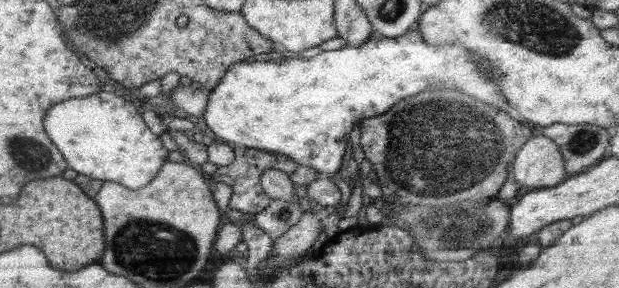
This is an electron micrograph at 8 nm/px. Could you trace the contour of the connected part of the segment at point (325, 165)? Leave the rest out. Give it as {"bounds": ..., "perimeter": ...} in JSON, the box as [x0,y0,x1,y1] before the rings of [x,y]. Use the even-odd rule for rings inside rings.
{"bounds":[204,26,509,181],"perimeter":[[[417,26],[409,29],[404,35],[398,37],[384,37],[381,33],[373,31],[371,36],[368,37],[362,45],[359,46],[346,46],[341,47],[340,49],[333,49],[330,51],[321,51],[316,54],[312,59],[307,58],[286,58],[285,60],[280,61],[253,61],[249,62],[238,62],[233,63],[224,74],[224,77],[221,77],[221,80],[209,91],[208,103],[204,108],[204,121],[206,125],[214,134],[216,134],[222,141],[225,141],[225,144],[233,146],[245,146],[248,148],[260,149],[266,152],[272,152],[274,155],[284,155],[288,159],[292,159],[294,163],[298,165],[304,165],[304,167],[310,167],[310,169],[316,170],[320,177],[326,177],[333,181],[332,177],[339,173],[339,170],[342,165],[342,159],[346,155],[347,142],[350,141],[350,131],[352,131],[352,125],[354,123],[362,123],[366,118],[374,117],[380,114],[385,114],[388,110],[391,109],[391,105],[394,105],[396,102],[402,101],[404,98],[412,97],[424,89],[460,89],[462,93],[468,93],[492,107],[496,107],[498,110],[504,112],[508,111],[509,105],[505,99],[502,99],[502,95],[498,93],[498,87],[494,83],[490,83],[490,79],[486,81],[486,75],[482,71],[482,67],[486,69],[488,67],[488,61],[480,61],[480,59],[474,59],[472,57],[472,75],[470,75],[470,53],[469,49],[465,47],[460,47],[460,45],[428,45],[421,36],[419,28]]]}

